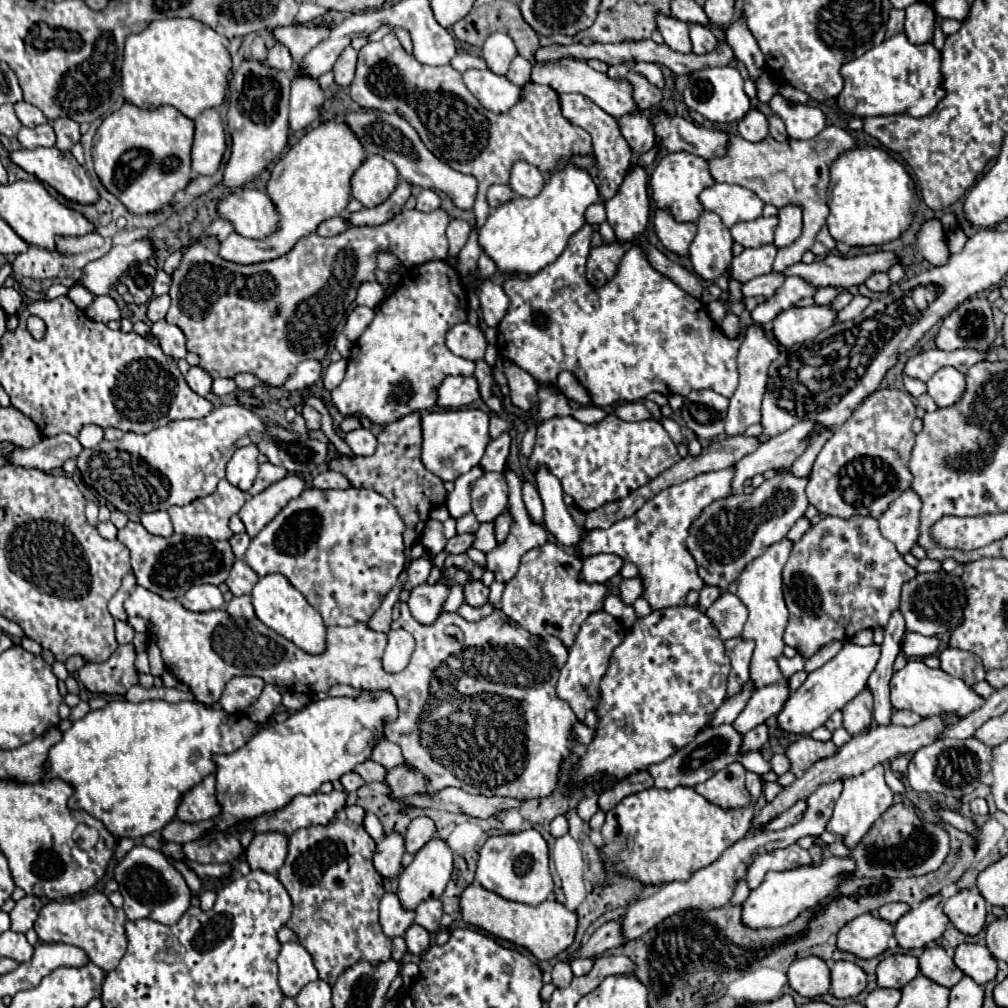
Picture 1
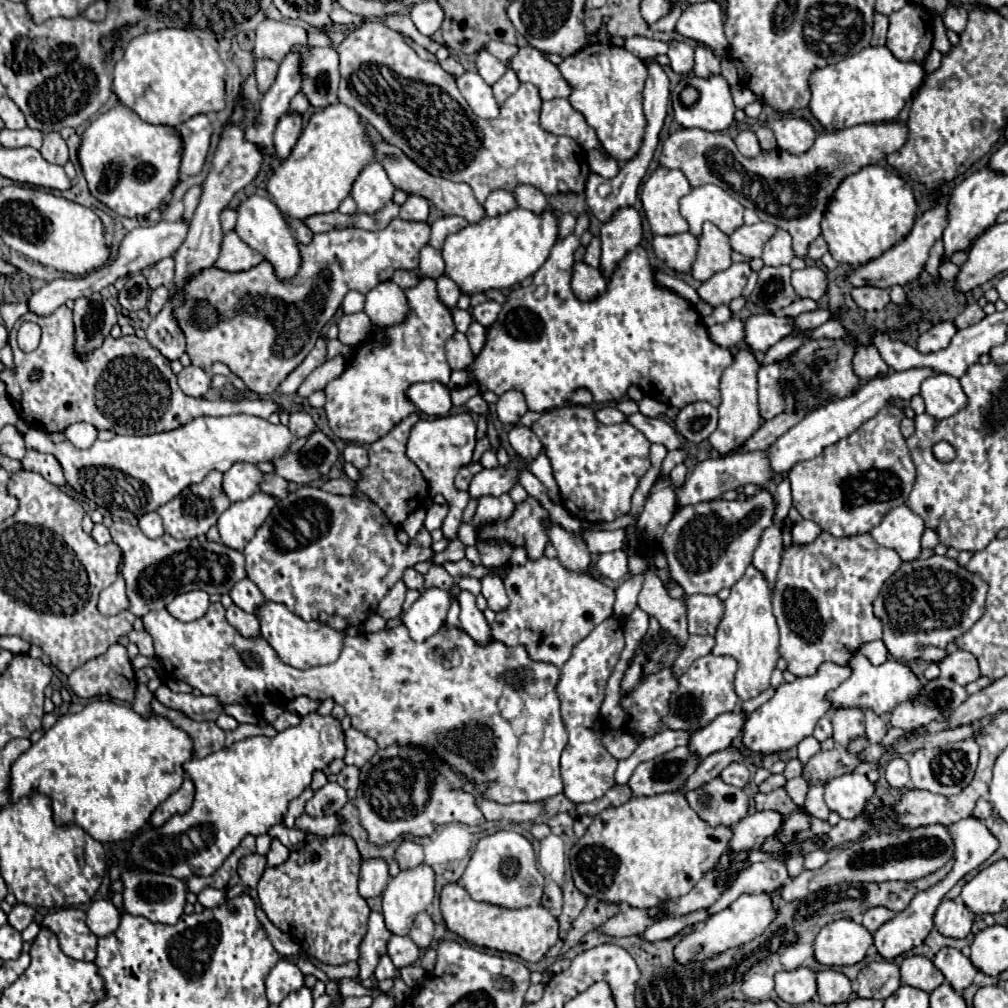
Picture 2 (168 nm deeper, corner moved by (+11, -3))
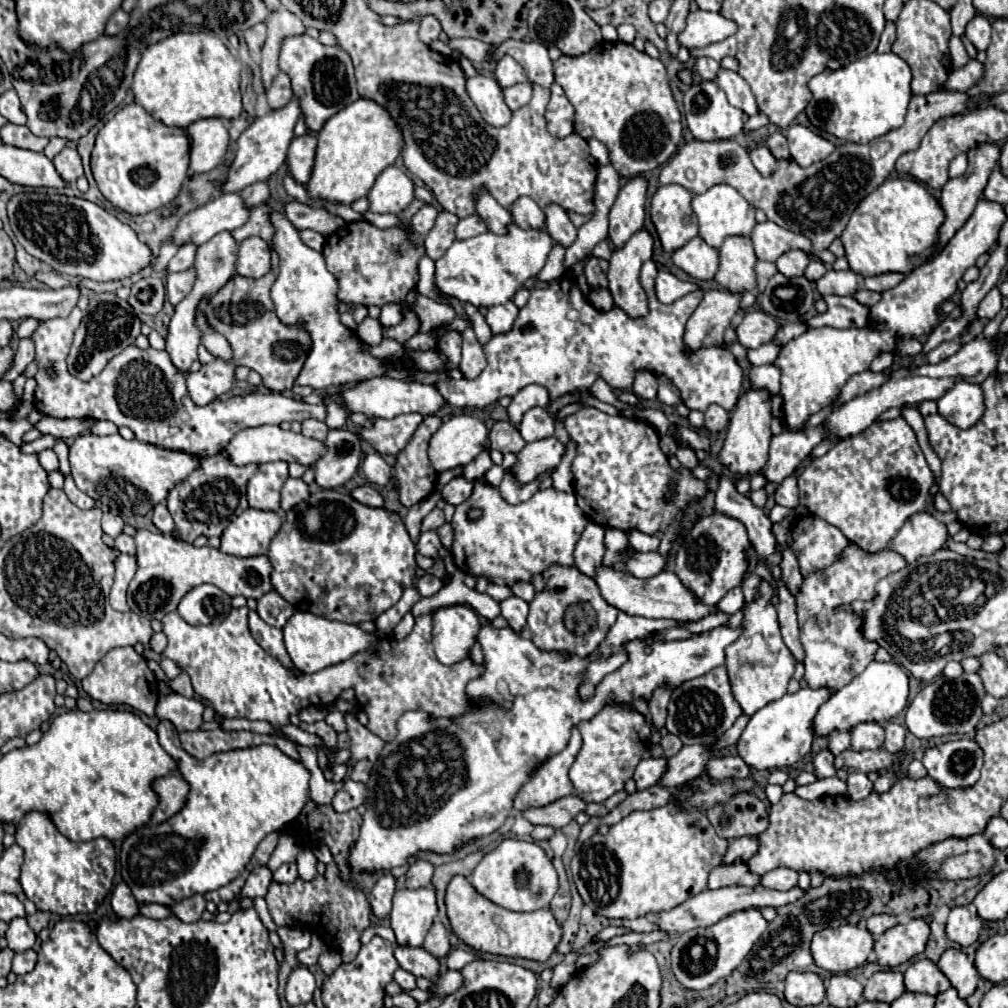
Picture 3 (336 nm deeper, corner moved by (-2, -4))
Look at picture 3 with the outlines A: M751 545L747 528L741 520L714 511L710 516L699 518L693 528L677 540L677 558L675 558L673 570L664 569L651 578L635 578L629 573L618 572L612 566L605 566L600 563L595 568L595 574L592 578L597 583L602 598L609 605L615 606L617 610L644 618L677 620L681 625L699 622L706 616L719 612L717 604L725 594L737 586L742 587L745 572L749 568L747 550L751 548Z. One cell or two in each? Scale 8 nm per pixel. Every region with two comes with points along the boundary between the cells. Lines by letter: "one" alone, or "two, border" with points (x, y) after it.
A: two, border (674, 570), (676, 576), (700, 600), (706, 604), (716, 605)

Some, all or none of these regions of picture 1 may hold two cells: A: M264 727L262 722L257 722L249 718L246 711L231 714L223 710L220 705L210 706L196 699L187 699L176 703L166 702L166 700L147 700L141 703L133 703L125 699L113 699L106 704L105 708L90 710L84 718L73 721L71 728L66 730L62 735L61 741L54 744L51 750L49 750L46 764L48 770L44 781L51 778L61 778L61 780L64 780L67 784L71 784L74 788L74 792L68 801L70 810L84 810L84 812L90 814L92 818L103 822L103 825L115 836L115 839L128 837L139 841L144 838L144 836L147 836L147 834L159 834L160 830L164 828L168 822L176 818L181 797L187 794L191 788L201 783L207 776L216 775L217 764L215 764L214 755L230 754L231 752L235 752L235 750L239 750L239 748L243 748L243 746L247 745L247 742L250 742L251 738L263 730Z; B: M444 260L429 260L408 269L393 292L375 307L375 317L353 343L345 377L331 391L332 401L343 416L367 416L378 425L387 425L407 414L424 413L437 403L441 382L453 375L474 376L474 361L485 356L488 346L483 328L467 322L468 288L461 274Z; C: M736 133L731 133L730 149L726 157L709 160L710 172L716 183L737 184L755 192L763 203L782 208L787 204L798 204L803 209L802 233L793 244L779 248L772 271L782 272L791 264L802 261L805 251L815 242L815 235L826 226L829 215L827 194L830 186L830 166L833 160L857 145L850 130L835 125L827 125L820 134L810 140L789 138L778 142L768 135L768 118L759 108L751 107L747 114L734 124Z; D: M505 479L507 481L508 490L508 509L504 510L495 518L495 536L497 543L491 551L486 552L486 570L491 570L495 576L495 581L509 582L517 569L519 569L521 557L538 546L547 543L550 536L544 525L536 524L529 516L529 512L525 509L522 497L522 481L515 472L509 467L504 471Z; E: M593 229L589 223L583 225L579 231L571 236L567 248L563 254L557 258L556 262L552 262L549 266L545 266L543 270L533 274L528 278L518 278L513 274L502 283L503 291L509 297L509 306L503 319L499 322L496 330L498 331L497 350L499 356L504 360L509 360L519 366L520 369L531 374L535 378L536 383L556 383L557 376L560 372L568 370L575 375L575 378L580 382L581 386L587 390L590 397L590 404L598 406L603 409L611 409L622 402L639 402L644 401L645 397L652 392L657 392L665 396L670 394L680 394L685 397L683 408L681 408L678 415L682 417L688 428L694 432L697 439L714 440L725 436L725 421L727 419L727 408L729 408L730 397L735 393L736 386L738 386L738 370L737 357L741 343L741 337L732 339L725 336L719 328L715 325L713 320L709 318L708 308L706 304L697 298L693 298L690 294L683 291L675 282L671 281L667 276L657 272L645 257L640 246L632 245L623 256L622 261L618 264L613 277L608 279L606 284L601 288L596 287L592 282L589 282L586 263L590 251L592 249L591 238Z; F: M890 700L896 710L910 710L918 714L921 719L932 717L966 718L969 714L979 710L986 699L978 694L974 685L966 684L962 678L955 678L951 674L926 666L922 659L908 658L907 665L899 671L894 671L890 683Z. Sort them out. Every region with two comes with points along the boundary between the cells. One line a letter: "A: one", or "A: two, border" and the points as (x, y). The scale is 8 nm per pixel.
A: one
B: two, border (466, 321), (455, 323), (445, 333), (445, 344), (456, 355), (473, 361)
C: two, border (736, 132), (740, 137), (749, 141), (759, 141), (768, 135)
D: two, border (508, 508), (511, 516), (510, 527), (507, 535), (497, 543)
E: two, border (684, 396), (693, 389), (707, 388), (729, 398)
F: one

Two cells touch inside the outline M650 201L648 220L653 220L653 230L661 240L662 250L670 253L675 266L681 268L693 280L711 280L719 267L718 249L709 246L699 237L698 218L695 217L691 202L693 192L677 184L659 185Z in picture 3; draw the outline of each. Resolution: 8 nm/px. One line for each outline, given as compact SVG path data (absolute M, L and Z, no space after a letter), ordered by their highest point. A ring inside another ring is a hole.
M667 184L659 185L659 188L657 188L652 197L648 220L649 222L653 220L653 224L655 224L653 230L655 230L661 240L663 251L672 253L699 235L698 218L695 217L691 207L691 202L694 198L693 192L677 184Z
M698 235L670 255L675 266L689 274L693 280L714 279L719 267L718 249L709 246Z

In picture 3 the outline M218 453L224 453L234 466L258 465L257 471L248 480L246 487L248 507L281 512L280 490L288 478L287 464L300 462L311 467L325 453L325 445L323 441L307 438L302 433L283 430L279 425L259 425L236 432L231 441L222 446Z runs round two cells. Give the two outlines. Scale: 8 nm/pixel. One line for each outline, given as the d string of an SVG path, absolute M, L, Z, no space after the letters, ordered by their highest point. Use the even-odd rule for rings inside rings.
M259 425L236 432L231 441L226 446L222 446L218 453L224 453L234 466L283 461L287 463L300 462L311 467L325 453L325 445L323 441L307 438L302 433L283 430L279 425Z
M275 461L258 465L246 487L248 507L281 512L280 490L288 478L287 464Z

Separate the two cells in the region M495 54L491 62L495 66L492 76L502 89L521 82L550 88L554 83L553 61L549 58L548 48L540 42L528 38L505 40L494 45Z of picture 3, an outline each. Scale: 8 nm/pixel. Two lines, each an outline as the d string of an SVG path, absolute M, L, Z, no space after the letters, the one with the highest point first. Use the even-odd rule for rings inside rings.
M528 38L523 40L505 40L494 45L495 54L491 62L496 62L507 55L525 69L528 82L532 85L550 88L554 83L553 61L549 58L548 48L540 42Z
M504 55L500 60L493 62L492 65L495 66L495 72L492 72L492 76L502 86L502 89L521 82L528 82L525 69L510 56Z

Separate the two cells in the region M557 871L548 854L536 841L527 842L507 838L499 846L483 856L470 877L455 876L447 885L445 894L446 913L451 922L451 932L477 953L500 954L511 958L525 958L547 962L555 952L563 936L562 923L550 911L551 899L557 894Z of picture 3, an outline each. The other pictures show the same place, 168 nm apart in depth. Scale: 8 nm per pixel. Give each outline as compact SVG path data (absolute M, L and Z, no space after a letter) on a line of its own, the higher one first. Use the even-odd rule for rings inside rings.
M515 838L502 840L499 846L485 854L468 881L487 900L511 912L550 909L551 899L559 889L557 871L544 848L536 841L527 842Z
M455 876L449 882L445 894L445 905L449 922L451 922L451 932L479 954L486 952L544 963L550 959L551 954L561 943L562 923L555 919L550 909L511 912L479 894L466 876Z

